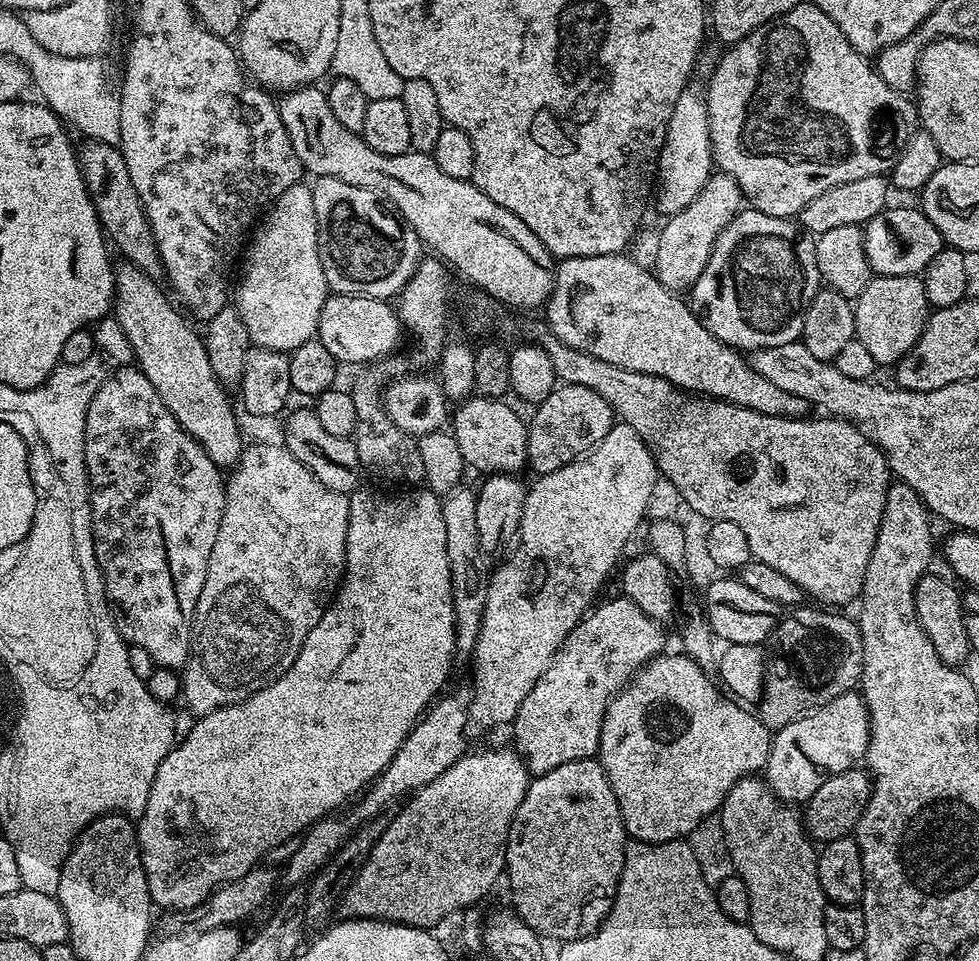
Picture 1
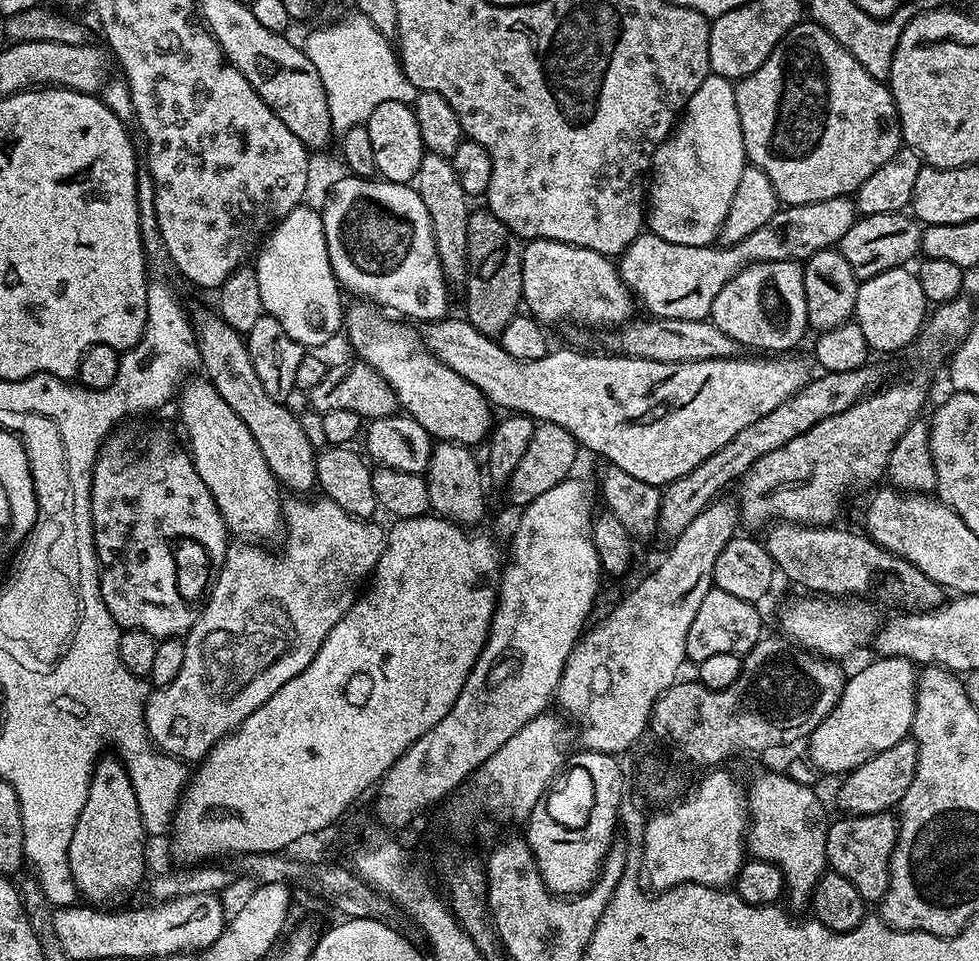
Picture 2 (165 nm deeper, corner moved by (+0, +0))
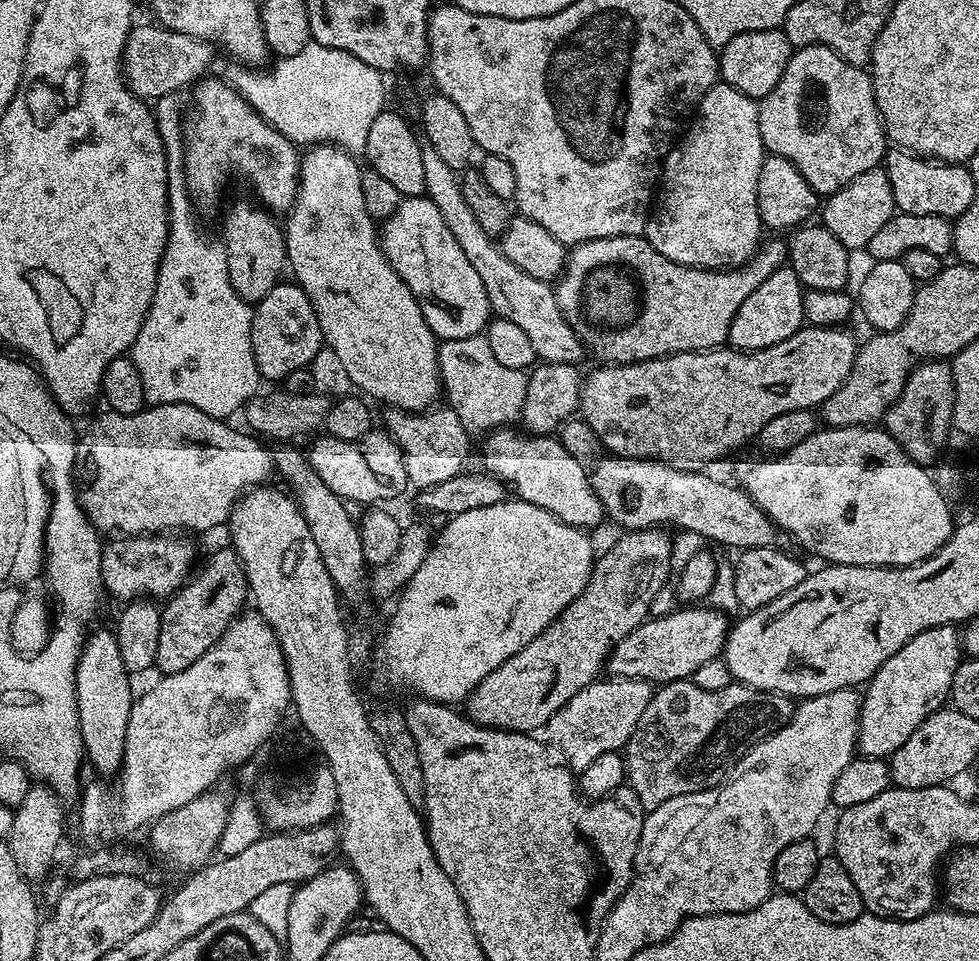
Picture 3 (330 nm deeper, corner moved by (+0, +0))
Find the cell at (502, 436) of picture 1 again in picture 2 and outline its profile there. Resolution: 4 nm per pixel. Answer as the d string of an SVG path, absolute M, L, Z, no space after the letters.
M352 302L344 313L343 331L359 359L371 366L394 390L396 403L407 415L414 417L418 426L425 428L437 441L449 440L455 444L480 446L487 441L494 427L493 405L483 392L466 382L462 374L454 374L450 366L436 359L419 339L408 336L399 324L379 316L377 309L368 302Z

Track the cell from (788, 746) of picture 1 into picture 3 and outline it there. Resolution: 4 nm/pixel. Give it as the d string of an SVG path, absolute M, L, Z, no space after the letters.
M951 624L914 634L894 658L886 658L862 692L859 751L865 757L891 757L929 712L945 707L961 659L962 636Z

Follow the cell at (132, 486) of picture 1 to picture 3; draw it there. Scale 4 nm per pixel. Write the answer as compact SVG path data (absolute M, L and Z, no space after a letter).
M184 534L120 536L112 539L116 540L109 544L107 541L100 553L100 582L103 591L107 595L109 592L119 602L160 598L156 596L167 598L185 584L197 563L196 548Z

